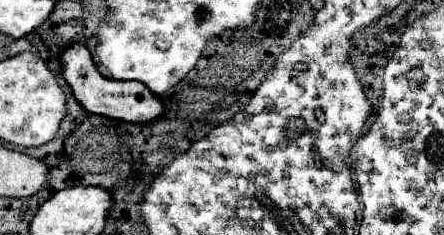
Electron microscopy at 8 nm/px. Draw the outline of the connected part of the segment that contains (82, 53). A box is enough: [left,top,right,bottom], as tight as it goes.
[59,43,163,123]

